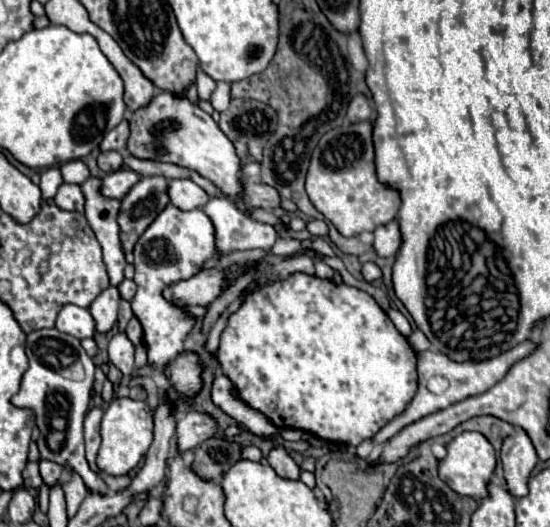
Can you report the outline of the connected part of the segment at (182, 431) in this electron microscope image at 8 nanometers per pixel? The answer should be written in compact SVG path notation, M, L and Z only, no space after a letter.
M187 411L179 415L177 433L175 433L175 451L185 453L203 441L207 441L215 431L215 423L209 415Z

